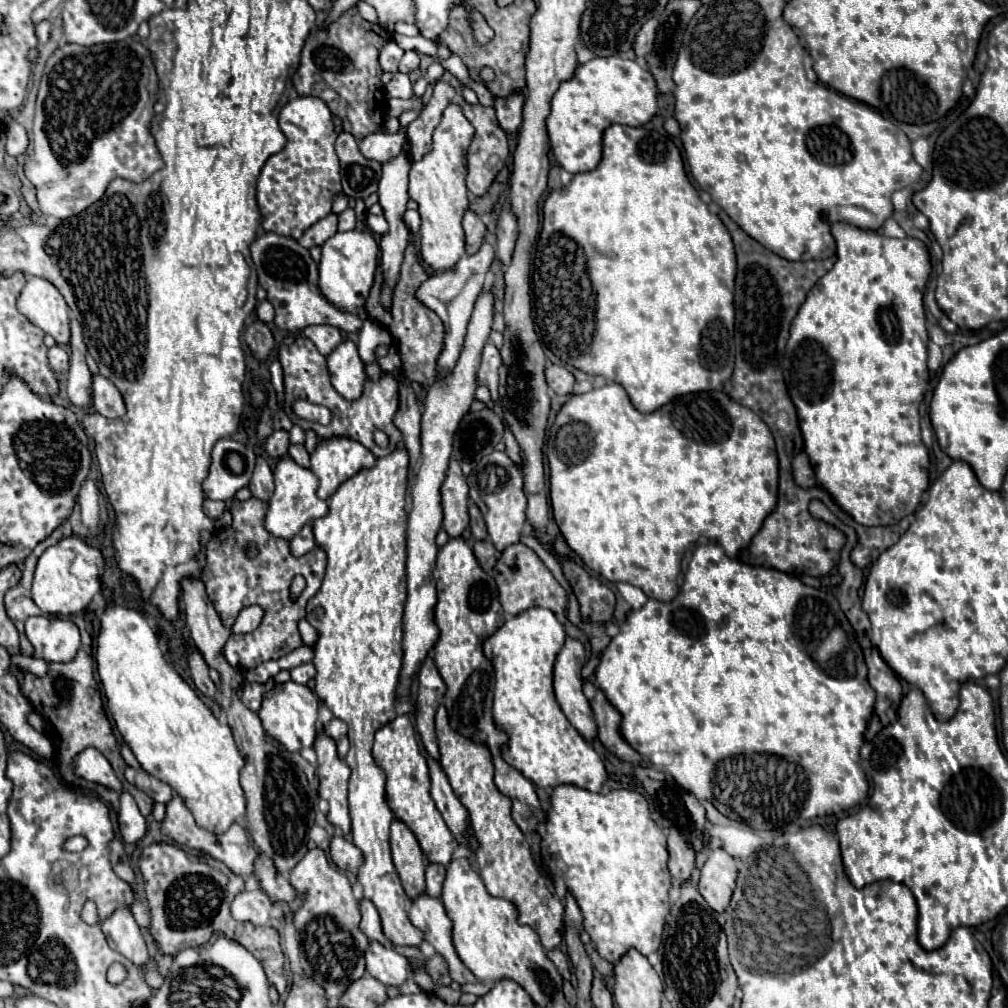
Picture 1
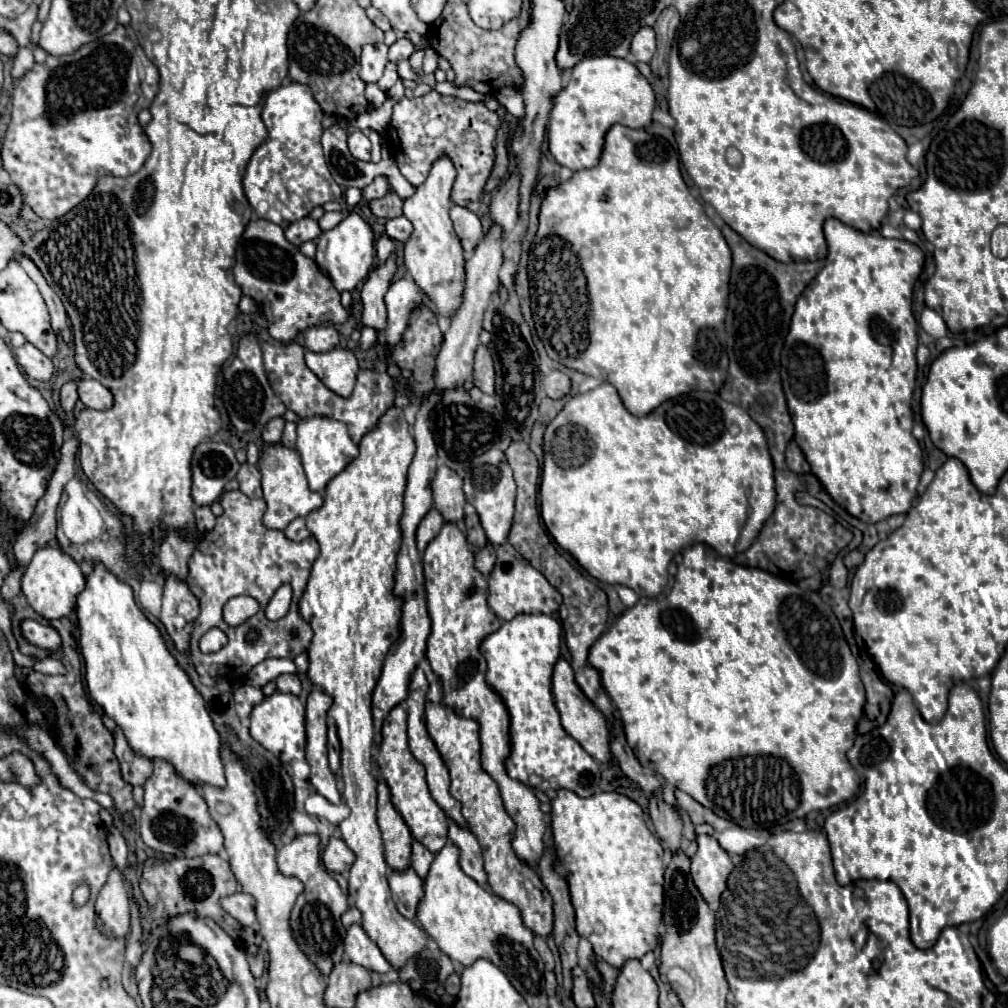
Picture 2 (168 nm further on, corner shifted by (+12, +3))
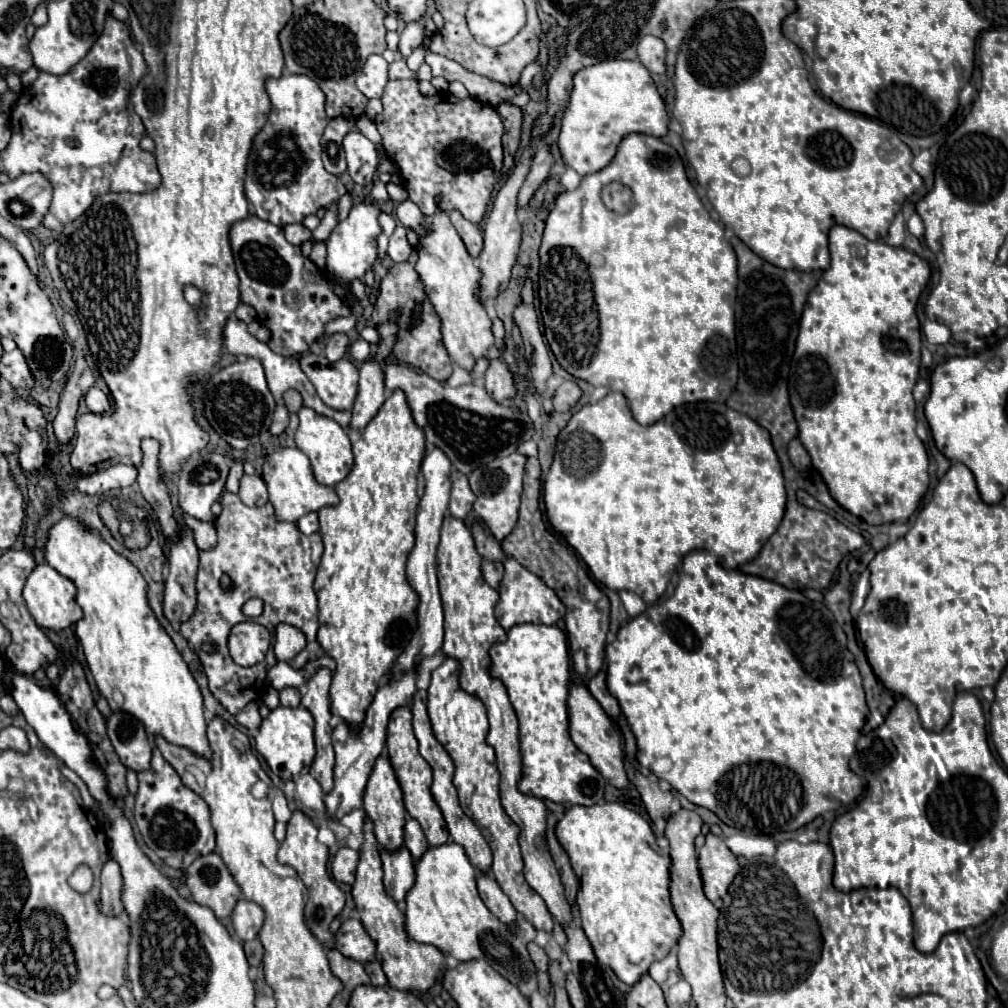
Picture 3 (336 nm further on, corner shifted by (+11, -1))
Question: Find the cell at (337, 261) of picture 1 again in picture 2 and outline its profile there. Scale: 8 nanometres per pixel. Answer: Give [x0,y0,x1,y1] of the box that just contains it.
[316,213,374,291]

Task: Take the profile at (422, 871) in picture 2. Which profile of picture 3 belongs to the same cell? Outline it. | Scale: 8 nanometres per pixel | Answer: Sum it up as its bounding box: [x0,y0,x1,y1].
[403,817,429,859]

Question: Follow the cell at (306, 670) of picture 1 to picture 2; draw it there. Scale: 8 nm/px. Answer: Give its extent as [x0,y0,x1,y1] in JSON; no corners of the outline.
[276,673,300,695]

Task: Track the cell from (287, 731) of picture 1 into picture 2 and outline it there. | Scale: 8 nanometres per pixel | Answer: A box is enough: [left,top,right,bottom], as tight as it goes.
[250,691,304,763]

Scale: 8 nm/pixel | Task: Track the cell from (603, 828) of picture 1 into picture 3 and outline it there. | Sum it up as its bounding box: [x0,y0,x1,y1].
[557,803,683,985]

